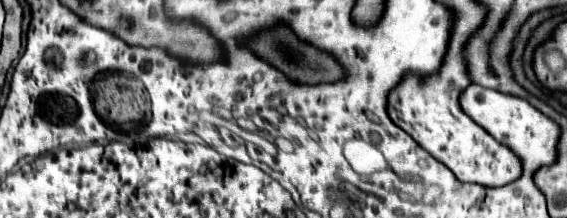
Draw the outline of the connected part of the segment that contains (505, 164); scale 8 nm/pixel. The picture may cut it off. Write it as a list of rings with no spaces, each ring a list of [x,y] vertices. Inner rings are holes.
[[[448,47],[446,57],[442,59],[442,71],[434,73],[434,77],[406,73],[406,77],[402,77],[402,81],[388,93],[388,115],[460,181],[480,183],[484,187],[508,185],[522,175],[522,163],[508,147],[490,137],[490,133],[480,129],[480,125],[460,109],[458,97],[470,85],[466,63],[462,63],[460,55],[462,53]]]

